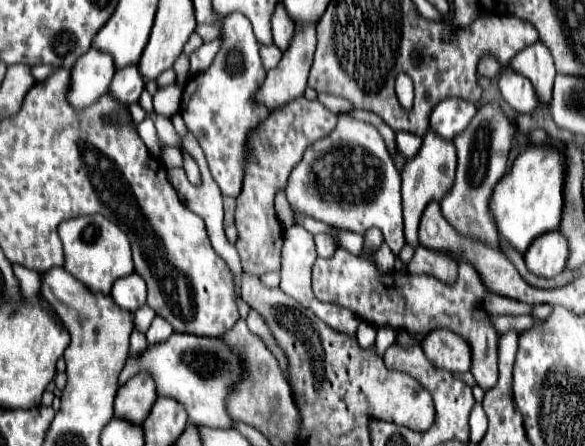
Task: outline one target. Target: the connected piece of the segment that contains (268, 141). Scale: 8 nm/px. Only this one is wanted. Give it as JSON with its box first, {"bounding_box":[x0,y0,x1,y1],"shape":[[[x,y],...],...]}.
{"bounding_box":[234,97,336,275],"shape":[[[298,97],[280,109],[276,109],[252,135],[250,135],[250,155],[246,161],[244,187],[236,199],[235,225],[238,241],[234,243],[242,261],[242,269],[250,275],[264,275],[268,271],[280,269],[280,251],[284,241],[284,231],[274,213],[276,193],[286,187],[286,179],[294,165],[302,159],[308,145],[326,137],[336,127],[336,113],[328,111],[320,101],[308,101]]]}

